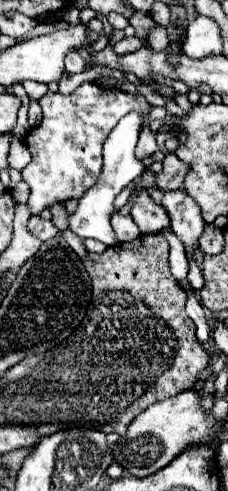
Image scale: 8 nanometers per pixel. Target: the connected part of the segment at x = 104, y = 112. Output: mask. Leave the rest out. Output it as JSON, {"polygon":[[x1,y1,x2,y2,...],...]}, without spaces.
{"polygon":[[82,83,74,93,46,93,40,99,44,119,34,127,24,145,32,153,32,163,22,171,22,179,30,185,28,205,32,215,68,199,80,199,98,179,102,171,102,143,116,123,130,111,144,111,148,117,152,105,142,95,132,95,122,89,104,89,94,83]]}

